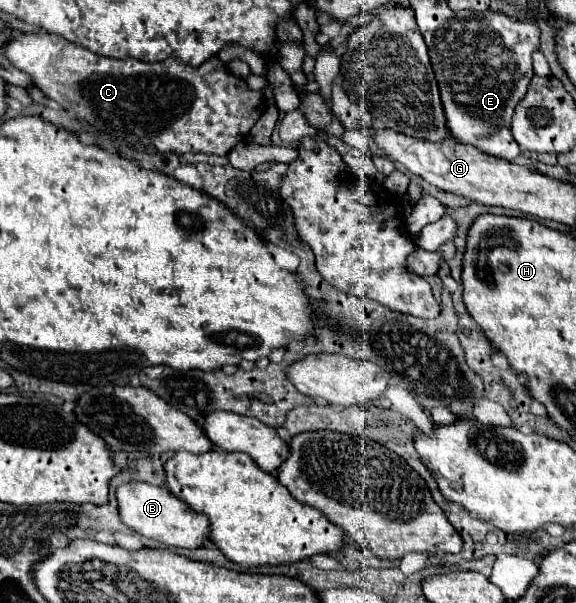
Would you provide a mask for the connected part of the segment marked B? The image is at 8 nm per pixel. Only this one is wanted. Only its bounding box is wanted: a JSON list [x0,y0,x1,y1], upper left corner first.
[116,482,208,548]

